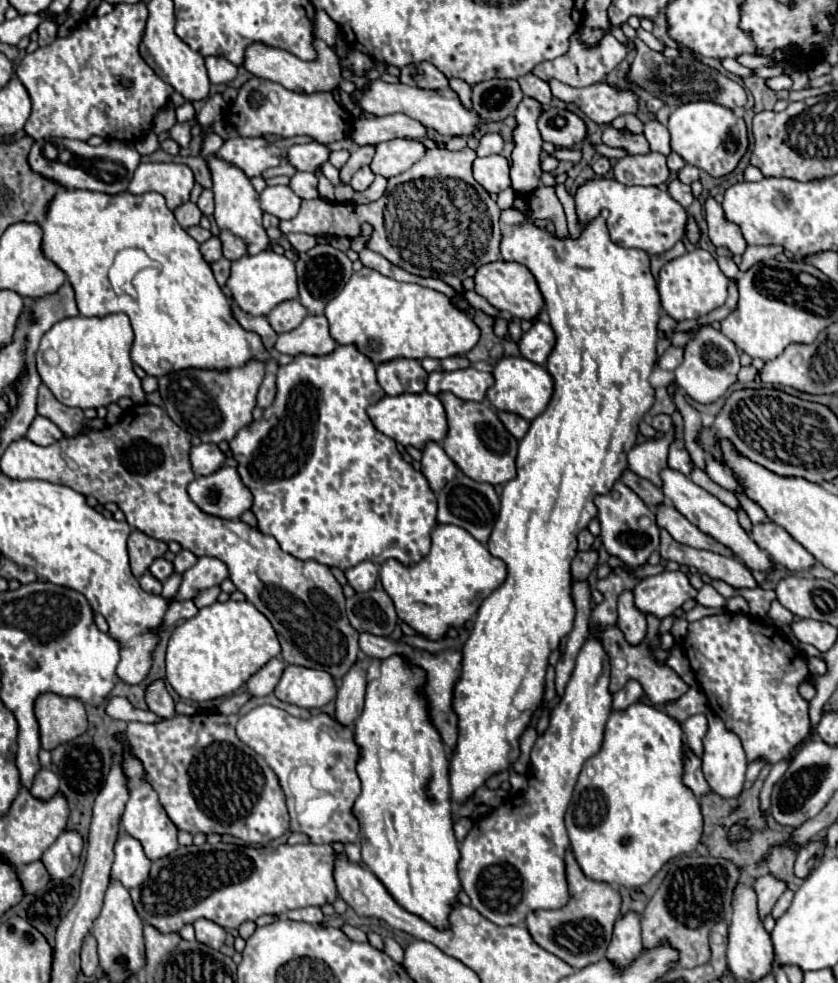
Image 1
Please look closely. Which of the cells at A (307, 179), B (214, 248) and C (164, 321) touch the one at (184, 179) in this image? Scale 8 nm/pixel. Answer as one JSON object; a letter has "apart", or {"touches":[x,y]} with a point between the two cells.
{"A":"apart","B":"apart","C":{"touches":[155,192]}}

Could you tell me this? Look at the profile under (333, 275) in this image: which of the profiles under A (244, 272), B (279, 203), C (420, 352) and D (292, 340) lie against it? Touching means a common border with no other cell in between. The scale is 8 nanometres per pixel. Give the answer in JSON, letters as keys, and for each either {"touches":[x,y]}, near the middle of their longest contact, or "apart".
{"A":{"touches":[297,282]},"B":"apart","C":{"touches":[337,293]},"D":{"touches":[315,315]}}

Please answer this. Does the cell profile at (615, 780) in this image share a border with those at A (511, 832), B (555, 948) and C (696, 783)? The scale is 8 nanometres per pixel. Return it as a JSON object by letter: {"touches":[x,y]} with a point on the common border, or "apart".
{"A":{"touches":[577,780]},"B":{"touches":[587,876]},"C":{"touches":[682,775]}}

